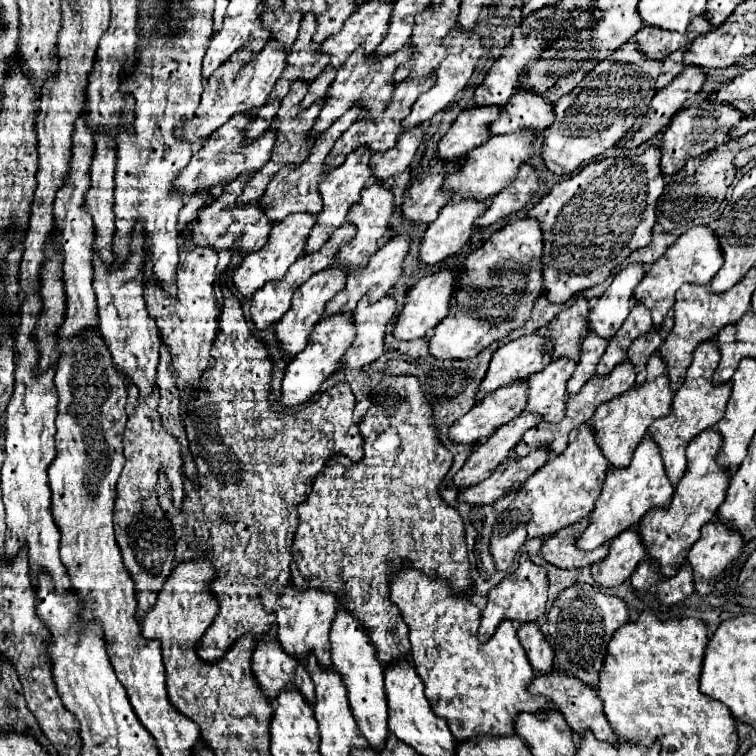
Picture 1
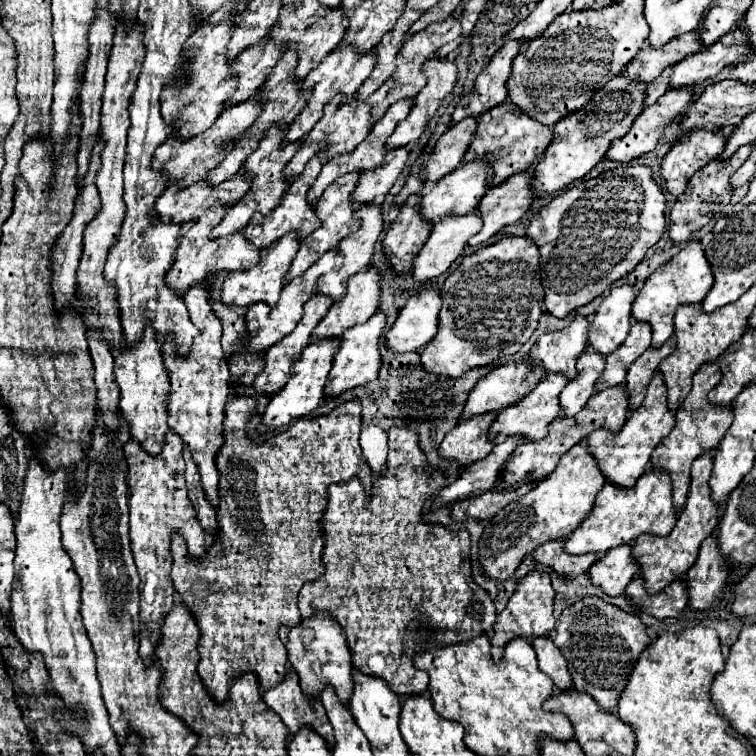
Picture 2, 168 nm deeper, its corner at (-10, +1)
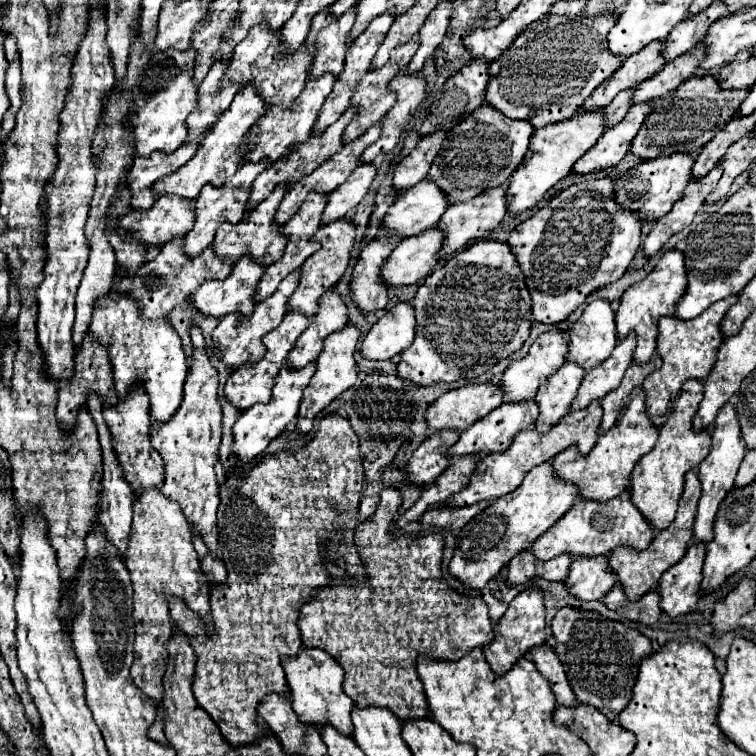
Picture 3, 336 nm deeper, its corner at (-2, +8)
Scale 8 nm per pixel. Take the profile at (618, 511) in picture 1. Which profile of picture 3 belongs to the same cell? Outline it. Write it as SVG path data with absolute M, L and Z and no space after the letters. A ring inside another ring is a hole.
M624 490L620 496L598 502L588 498L578 498L576 504L552 526L536 544L532 546L532 552L540 560L550 560L558 554L572 554L572 556L608 556L616 546L628 544L638 550L644 550L654 540L654 528L652 524L642 516L642 512L632 504L630 490Z

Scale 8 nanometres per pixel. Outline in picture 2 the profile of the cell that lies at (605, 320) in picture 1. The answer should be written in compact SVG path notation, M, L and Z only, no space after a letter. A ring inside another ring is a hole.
M622 285L612 289L600 303L596 315L590 321L588 345L600 355L616 351L632 327L632 303L636 299L636 287Z

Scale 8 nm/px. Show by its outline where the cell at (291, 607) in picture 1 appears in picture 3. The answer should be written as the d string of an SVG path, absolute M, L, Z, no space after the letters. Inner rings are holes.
M300 646L300 652L296 656L280 656L280 662L286 672L286 682L290 686L290 702L294 712L300 716L300 720L308 720L310 724L332 724L342 734L352 734L352 722L350 722L350 710L354 706L352 698L344 692L344 670L340 664L328 656L328 652L322 652L320 648L306 648Z

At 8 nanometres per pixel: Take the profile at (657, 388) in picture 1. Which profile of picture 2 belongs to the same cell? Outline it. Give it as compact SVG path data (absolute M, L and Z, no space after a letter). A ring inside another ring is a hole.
M656 373L646 389L646 397L642 405L630 415L630 419L624 423L618 435L612 435L604 429L596 429L594 433L588 435L586 439L588 453L596 459L596 465L608 483L628 489L638 481L640 475L644 475L654 447L658 447L658 443L672 431L672 427L674 427L674 415L670 413L666 403L664 379L660 373Z

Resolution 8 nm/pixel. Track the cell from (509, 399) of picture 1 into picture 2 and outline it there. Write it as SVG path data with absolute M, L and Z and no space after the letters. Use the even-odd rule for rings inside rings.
M478 415L464 423L458 423L440 443L438 455L448 461L456 461L466 467L492 451L492 441L488 439L488 429L494 421L492 415Z

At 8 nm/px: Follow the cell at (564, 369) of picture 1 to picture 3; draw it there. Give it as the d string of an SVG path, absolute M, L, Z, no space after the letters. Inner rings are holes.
M524 400L524 402L512 402L512 404L502 404L498 406L496 410L492 410L488 416L476 420L468 430L464 430L458 438L458 442L448 448L448 454L452 456L462 456L462 454L474 454L474 452L480 452L480 454L492 454L492 452L500 452L504 448L508 448L508 444L512 442L512 438L528 428L530 424L536 422L540 414L540 408L536 404L536 400Z

